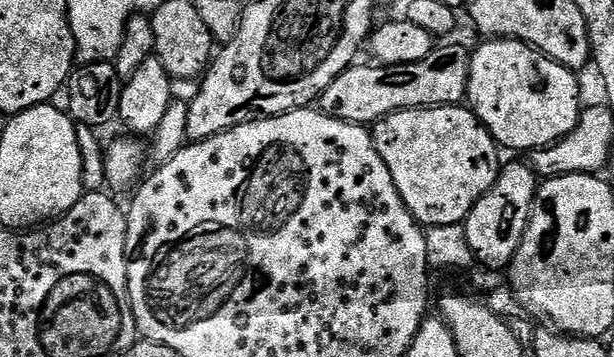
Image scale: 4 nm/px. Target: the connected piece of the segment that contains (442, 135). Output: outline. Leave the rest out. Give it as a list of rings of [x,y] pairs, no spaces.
[[[464,104],[439,105],[428,109],[404,109],[384,117],[372,126],[373,146],[379,151],[395,187],[405,206],[418,223],[425,227],[434,225],[459,225],[464,223],[471,207],[491,191],[501,174],[503,158],[500,157],[497,140],[481,124],[472,109]]]

